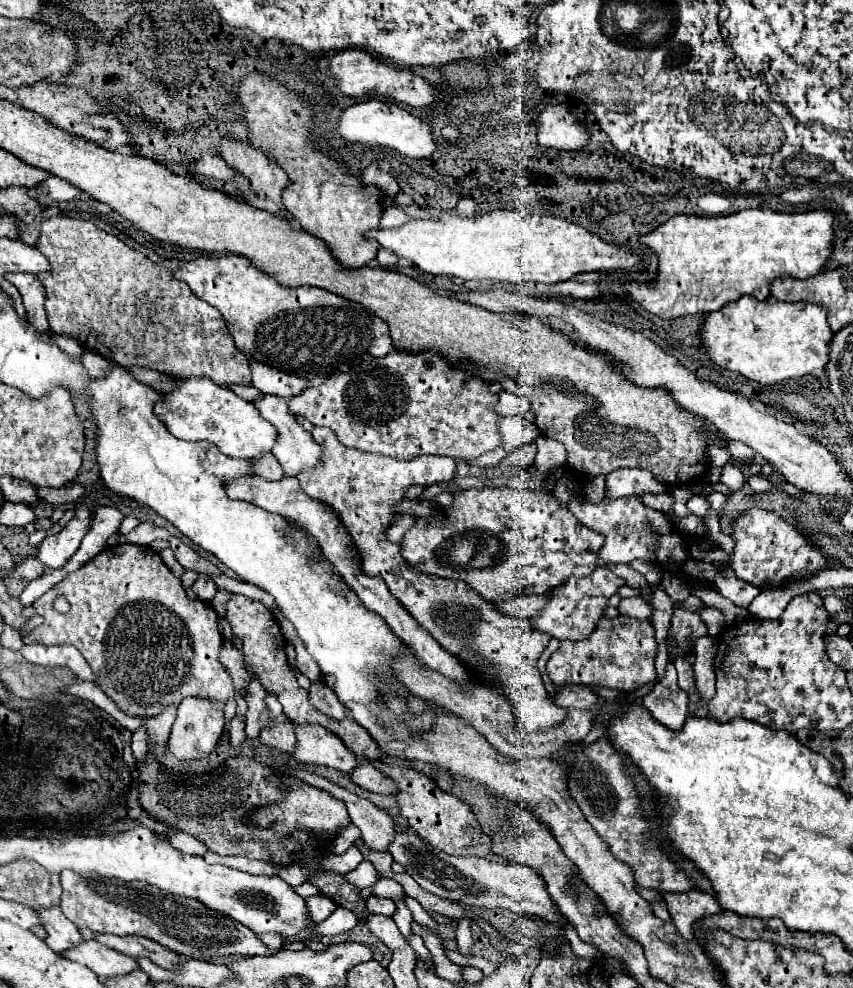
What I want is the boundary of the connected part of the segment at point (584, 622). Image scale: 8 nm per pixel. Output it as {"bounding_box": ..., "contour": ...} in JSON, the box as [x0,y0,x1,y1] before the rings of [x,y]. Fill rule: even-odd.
{"bounding_box":[530,566,620,642],"contour":[[[598,566],[586,578],[570,578],[570,580],[566,580],[566,584],[560,584],[558,588],[550,590],[546,606],[534,618],[530,618],[532,626],[540,628],[542,632],[550,634],[556,640],[574,640],[576,642],[576,640],[582,640],[584,636],[590,636],[603,617],[603,611],[606,608],[605,602],[617,593],[619,587],[614,584],[615,580],[620,584],[620,578],[616,578],[604,566]],[[604,594],[606,594],[606,598],[604,598]]]}

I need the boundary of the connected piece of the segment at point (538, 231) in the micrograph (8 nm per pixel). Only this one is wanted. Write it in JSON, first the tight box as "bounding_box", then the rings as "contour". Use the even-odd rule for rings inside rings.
{"bounding_box":[366,210,640,284],"contour":[[[492,210],[476,218],[450,216],[440,220],[410,220],[390,230],[370,230],[366,238],[378,240],[380,248],[390,250],[400,260],[408,260],[422,272],[502,284],[554,284],[580,272],[634,268],[640,262],[636,254],[600,240],[578,224],[556,216],[516,210]]]}

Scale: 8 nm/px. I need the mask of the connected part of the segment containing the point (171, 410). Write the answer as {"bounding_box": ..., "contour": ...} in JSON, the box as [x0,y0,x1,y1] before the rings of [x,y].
{"bounding_box":[154,378,278,458],"contour":[[[188,378],[176,382],[178,388],[170,394],[162,394],[164,404],[158,404],[154,410],[176,438],[214,442],[222,454],[234,458],[258,458],[274,448],[278,430],[260,416],[252,402],[242,400],[232,390],[214,384],[210,378]]]}

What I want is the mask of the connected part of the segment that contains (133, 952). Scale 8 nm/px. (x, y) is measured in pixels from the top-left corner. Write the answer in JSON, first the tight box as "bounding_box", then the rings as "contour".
{"bounding_box":[94,934,182,968],"contour":[[[94,934],[94,940],[98,940],[100,944],[108,946],[108,948],[114,948],[126,956],[132,956],[132,958],[150,958],[152,962],[156,962],[158,966],[162,968],[174,968],[174,964],[182,962],[182,958],[164,948],[162,944],[158,944],[156,940],[150,940],[150,938],[144,938],[144,936],[136,936],[136,934],[130,934],[130,936],[114,936],[114,934]]]}

